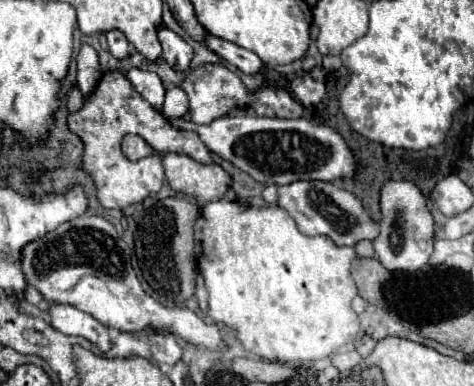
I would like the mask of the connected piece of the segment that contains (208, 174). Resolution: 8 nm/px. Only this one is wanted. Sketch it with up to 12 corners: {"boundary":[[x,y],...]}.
{"boundary":[[181,154],[163,156],[171,190],[199,208],[219,200],[231,184],[219,164]]}

